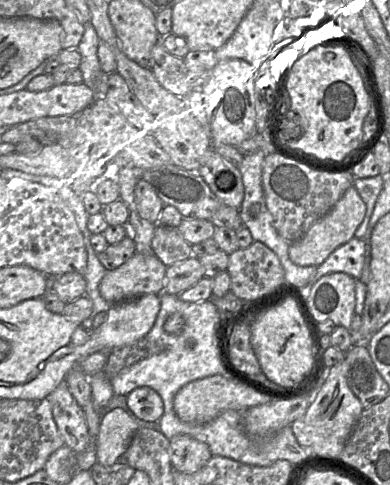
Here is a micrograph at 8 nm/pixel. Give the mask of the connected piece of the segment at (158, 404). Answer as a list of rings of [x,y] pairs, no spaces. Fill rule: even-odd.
[[[150,387],[134,389],[126,396],[126,400],[131,412],[142,421],[158,422],[163,415],[163,401]]]

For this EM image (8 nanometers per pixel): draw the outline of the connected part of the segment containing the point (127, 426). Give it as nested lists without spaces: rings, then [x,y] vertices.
[[[122,408],[104,414],[96,438],[97,462],[107,468],[115,465],[138,429],[136,421]]]

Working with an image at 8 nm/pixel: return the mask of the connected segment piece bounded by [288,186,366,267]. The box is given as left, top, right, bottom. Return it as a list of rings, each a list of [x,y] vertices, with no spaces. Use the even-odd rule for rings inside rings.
[[[354,186],[348,188],[333,208],[318,219],[297,241],[290,243],[288,255],[290,260],[302,267],[322,264],[328,256],[341,245],[354,237],[366,213],[366,205]]]

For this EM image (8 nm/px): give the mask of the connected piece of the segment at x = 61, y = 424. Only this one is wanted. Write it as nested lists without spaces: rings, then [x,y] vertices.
[[[63,381],[45,398],[51,403],[54,421],[65,445],[76,454],[86,450],[90,444],[90,434],[85,414],[66,382]]]

